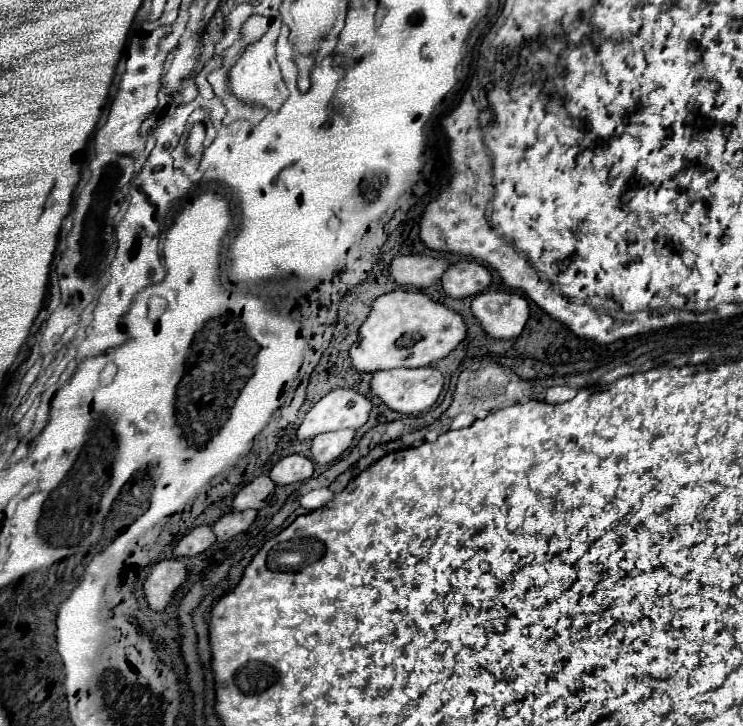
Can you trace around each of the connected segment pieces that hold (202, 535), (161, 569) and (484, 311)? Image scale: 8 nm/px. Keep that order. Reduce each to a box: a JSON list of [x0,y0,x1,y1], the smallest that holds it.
[[173,525,215,555],[143,559,187,611],[471,291,529,339]]

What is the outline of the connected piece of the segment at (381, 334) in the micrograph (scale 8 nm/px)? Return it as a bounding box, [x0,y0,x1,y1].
[349,289,467,373]

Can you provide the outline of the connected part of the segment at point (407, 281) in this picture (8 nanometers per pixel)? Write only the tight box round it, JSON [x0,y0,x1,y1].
[389,255,449,289]

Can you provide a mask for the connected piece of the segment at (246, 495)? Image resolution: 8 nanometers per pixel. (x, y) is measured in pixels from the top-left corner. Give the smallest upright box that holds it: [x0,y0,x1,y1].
[233,475,275,509]

